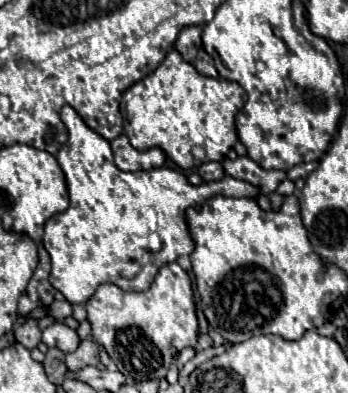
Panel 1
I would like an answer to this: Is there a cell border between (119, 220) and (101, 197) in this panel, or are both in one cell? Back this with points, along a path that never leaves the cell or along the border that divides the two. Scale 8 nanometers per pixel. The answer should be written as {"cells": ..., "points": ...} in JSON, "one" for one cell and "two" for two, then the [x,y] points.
{"cells":"one","points":[[111,206]]}

